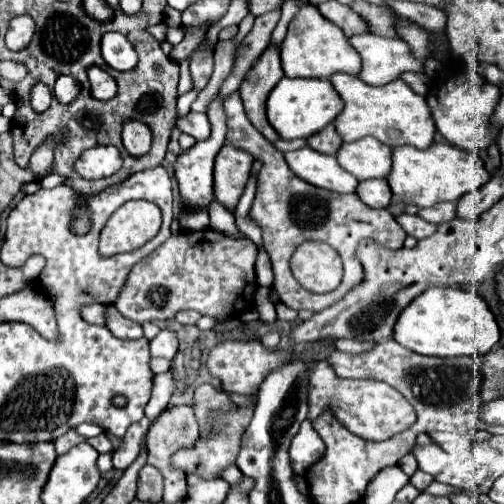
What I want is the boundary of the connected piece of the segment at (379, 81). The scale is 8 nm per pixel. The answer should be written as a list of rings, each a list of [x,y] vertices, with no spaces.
[[[374,33],[356,35],[350,39],[350,45],[362,57],[360,79],[368,85],[386,85],[400,79],[404,71],[422,73],[424,61],[416,59],[406,41],[400,37],[380,37]]]

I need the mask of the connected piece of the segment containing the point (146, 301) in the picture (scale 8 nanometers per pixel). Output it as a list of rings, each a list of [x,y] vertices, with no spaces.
[[[214,229],[172,235],[146,259],[136,263],[116,299],[116,309],[136,321],[166,321],[176,309],[194,309],[214,319],[238,317],[254,307],[258,279],[254,273],[256,245],[250,239],[232,239]]]

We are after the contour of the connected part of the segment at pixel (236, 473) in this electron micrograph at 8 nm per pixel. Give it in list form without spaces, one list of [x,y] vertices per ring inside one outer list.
[[[234,464],[222,471],[221,477],[226,480],[230,484],[230,486],[234,486],[240,482],[240,479],[242,479],[243,474]]]

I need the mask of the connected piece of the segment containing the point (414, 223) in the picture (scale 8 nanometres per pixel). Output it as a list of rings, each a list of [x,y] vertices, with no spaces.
[[[408,213],[398,215],[398,217],[396,217],[396,221],[398,221],[398,223],[400,223],[400,227],[402,227],[408,235],[412,235],[414,239],[430,237],[430,235],[438,229],[438,225],[432,225],[432,223],[424,221],[424,219],[420,219],[418,215],[408,215]]]

